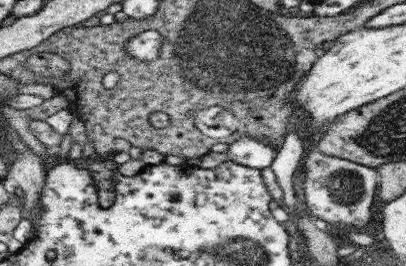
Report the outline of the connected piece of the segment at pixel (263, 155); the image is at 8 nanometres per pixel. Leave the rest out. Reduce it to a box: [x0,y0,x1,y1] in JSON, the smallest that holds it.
[228,136,278,168]

